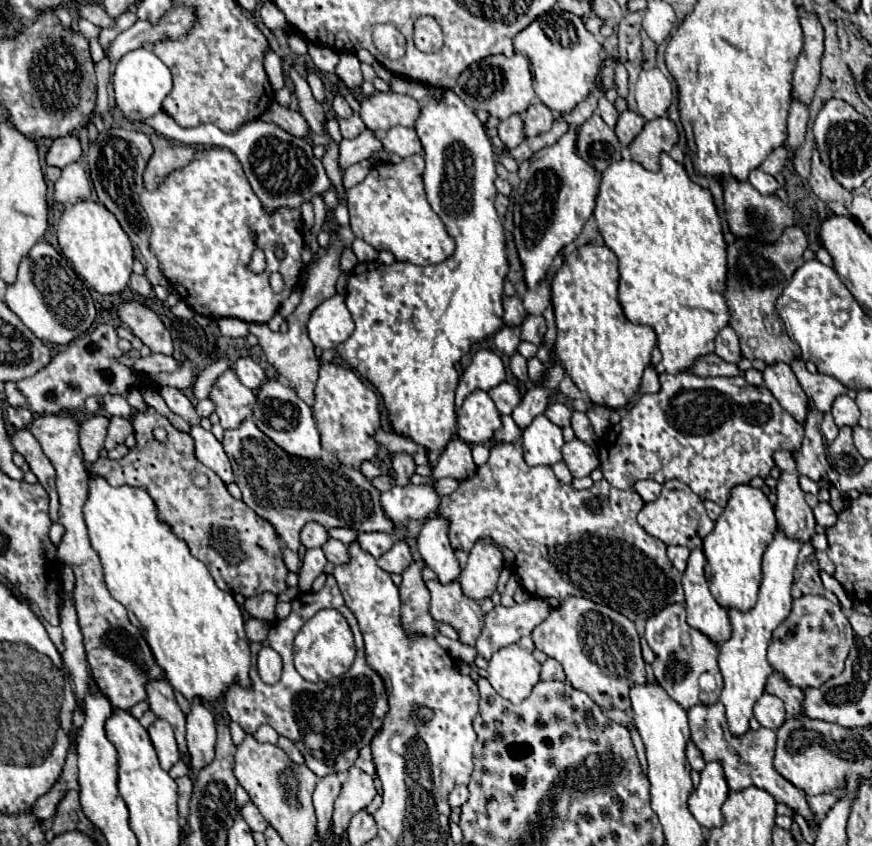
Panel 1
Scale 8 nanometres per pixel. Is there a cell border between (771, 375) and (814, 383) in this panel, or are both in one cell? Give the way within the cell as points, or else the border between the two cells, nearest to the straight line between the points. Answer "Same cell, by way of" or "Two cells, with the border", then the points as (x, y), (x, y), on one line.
Two cells, with the border (790, 365), (801, 388), (803, 388), (811, 402)

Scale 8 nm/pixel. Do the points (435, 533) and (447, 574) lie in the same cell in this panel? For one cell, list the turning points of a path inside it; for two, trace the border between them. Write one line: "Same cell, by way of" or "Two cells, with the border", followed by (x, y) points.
Same cell, by way of (442, 571)

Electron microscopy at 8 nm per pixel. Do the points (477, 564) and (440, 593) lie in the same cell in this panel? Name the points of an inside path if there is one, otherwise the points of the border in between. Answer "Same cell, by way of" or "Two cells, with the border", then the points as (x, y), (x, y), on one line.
Two cells, with the border (458, 580), (465, 596), (480, 603)

